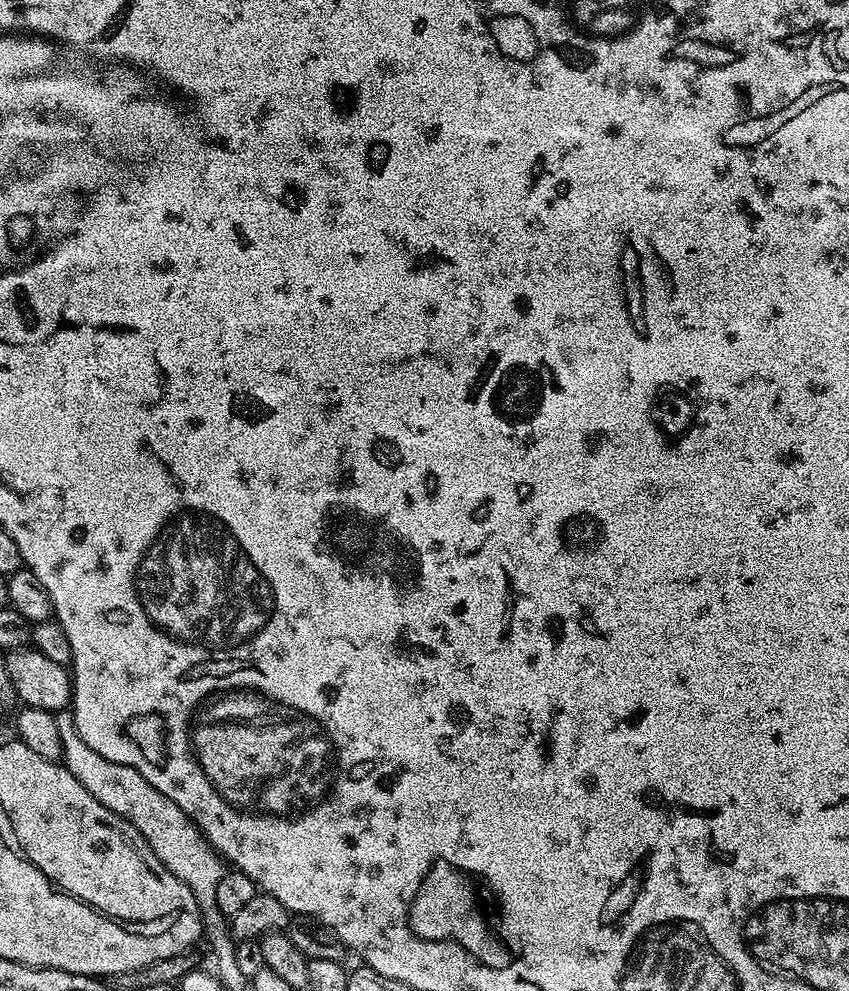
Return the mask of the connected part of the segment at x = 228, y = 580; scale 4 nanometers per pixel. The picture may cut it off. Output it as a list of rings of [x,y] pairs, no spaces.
[[[176,504],[160,520],[160,528],[148,536],[148,544],[140,548],[136,564],[132,564],[132,600],[136,600],[140,616],[148,620],[148,628],[156,636],[164,636],[168,644],[180,644],[180,648],[208,652],[208,656],[228,656],[228,652],[240,652],[240,648],[256,648],[256,640],[280,616],[280,596],[276,596],[276,584],[268,580],[268,572],[252,560],[252,552],[236,536],[236,528],[220,512],[200,508],[200,504]]]

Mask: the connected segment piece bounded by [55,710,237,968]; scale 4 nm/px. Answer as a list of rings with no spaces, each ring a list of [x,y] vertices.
[[[71,711],[55,713],[58,722],[58,734],[62,736],[63,767],[82,782],[84,789],[94,797],[102,806],[106,806],[114,814],[118,814],[126,822],[130,822],[146,838],[150,850],[158,854],[158,862],[174,874],[174,878],[181,880],[194,894],[194,898],[200,907],[200,918],[204,921],[203,939],[208,939],[214,955],[224,960],[228,968],[235,965],[236,940],[230,931],[229,917],[223,916],[218,910],[217,891],[218,882],[222,882],[226,871],[225,861],[217,855],[208,845],[196,823],[182,811],[177,804],[170,802],[166,794],[162,794],[134,766],[126,766],[122,762],[110,762],[110,758],[102,758],[98,750],[90,750],[86,742],[82,742],[82,734],[78,734],[76,723]]]

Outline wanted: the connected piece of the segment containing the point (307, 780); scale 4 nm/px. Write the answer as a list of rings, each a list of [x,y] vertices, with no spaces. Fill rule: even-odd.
[[[224,684],[224,688],[208,688],[184,716],[184,744],[188,744],[188,760],[196,764],[200,780],[216,792],[216,800],[244,820],[280,820],[280,824],[300,824],[308,816],[316,816],[320,808],[340,800],[340,780],[344,780],[344,748],[336,740],[336,732],[320,720],[320,712],[296,708],[288,700],[280,700],[276,692],[260,688],[260,684]]]

